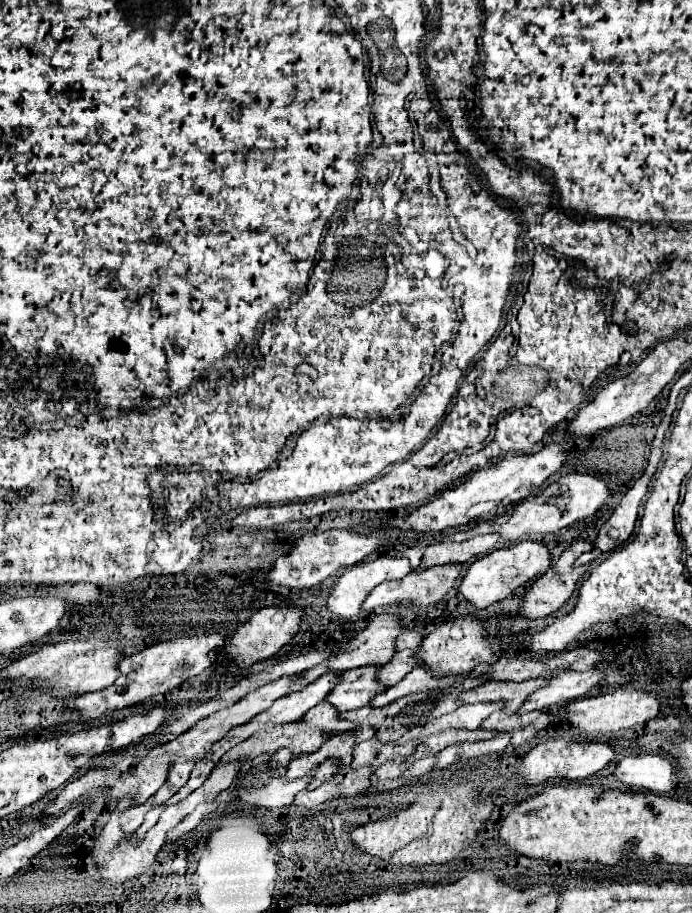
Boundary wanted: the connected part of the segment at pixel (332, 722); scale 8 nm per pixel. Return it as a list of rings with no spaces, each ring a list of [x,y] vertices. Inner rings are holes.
[[[323,701],[319,705],[315,705],[315,709],[309,709],[303,717],[303,721],[307,721],[311,727],[315,729],[323,729],[331,735],[335,733],[341,733],[345,729],[355,729],[355,723],[347,721],[347,719],[341,719],[339,717],[339,711],[335,709],[335,705]]]

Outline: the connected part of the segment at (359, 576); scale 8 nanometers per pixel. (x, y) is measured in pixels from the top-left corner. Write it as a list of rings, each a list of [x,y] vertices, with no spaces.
[[[379,555],[379,557],[371,557],[359,565],[353,565],[351,569],[347,569],[339,581],[335,583],[331,597],[327,599],[329,609],[339,615],[341,619],[351,619],[357,617],[361,613],[361,605],[367,599],[367,595],[383,581],[391,581],[391,579],[401,579],[411,571],[411,565],[405,557],[387,557],[387,555]]]

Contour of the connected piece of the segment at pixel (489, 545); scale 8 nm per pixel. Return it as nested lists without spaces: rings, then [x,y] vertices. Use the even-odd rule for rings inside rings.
[[[499,533],[477,535],[477,537],[461,541],[461,543],[443,539],[425,549],[421,565],[431,567],[431,565],[445,565],[445,563],[467,563],[475,557],[481,557],[481,555],[493,551],[497,543],[499,543]]]

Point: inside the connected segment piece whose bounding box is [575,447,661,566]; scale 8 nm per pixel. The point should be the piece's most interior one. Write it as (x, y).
(618, 529)

